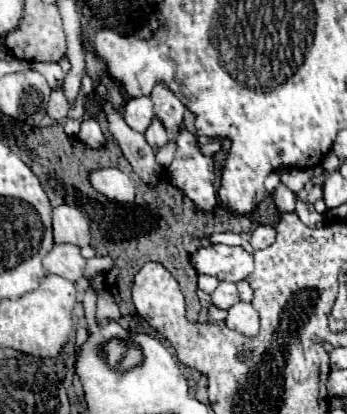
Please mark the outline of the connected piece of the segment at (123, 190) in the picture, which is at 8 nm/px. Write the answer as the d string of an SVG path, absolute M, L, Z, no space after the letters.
M100 168L90 172L90 184L96 192L104 194L116 202L132 202L134 200L134 186L130 178L118 168Z

